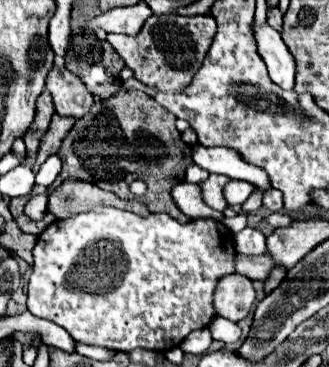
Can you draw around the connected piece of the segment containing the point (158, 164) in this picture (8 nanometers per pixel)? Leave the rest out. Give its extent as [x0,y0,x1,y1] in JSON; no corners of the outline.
[48,89,194,223]

